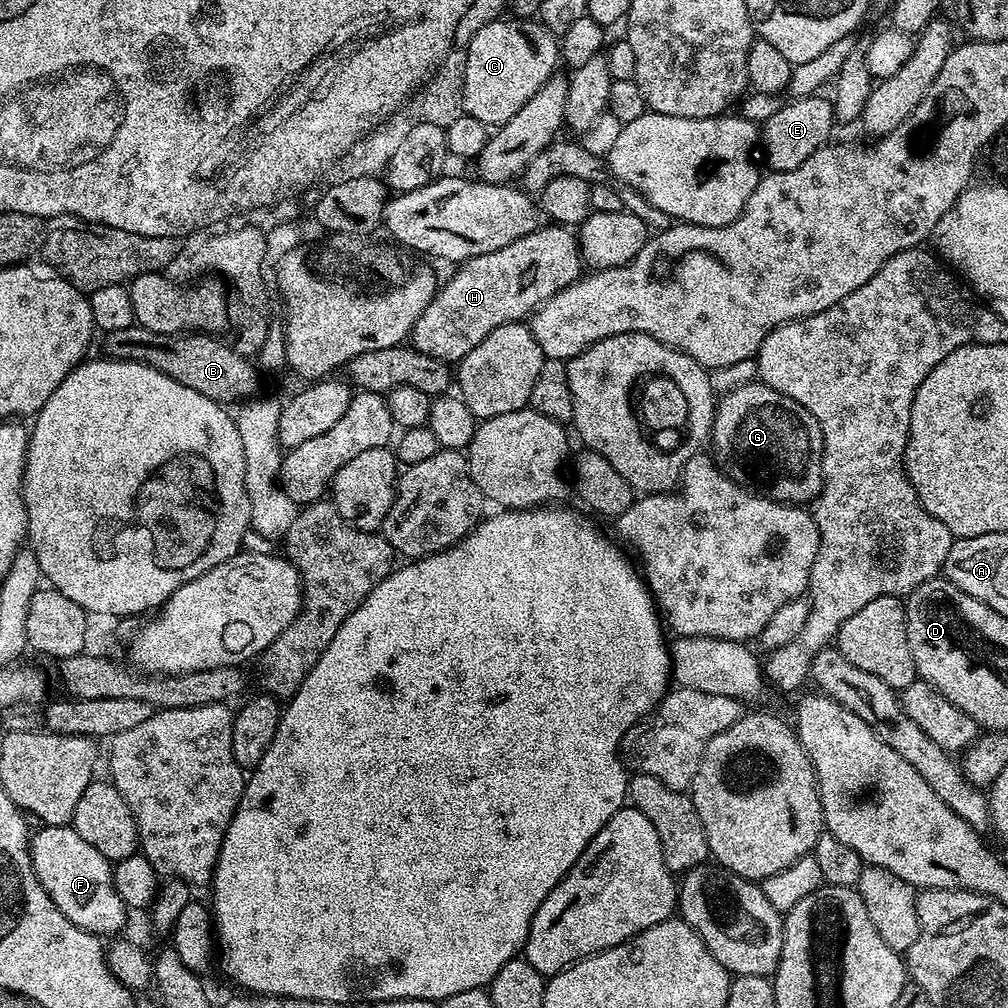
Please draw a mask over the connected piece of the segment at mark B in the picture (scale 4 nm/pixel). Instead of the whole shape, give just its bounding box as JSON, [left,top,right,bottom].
[103,326,261,406]

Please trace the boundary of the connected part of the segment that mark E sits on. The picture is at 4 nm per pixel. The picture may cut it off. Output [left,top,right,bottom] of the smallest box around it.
[762,94,834,172]

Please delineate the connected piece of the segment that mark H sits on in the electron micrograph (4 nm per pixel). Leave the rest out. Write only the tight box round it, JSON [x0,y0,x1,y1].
[411,222,584,362]

